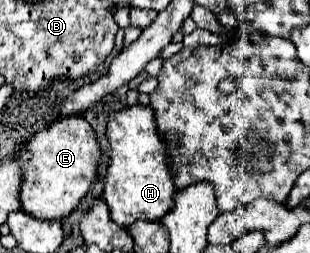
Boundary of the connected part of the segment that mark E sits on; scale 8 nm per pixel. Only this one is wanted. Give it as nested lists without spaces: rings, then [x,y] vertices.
[[[61,117],[45,129],[27,137],[19,147],[21,157],[21,191],[19,201],[23,211],[35,219],[63,219],[87,195],[95,181],[99,163],[99,143],[91,125],[83,117]]]

